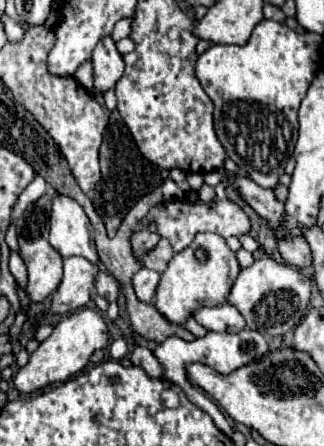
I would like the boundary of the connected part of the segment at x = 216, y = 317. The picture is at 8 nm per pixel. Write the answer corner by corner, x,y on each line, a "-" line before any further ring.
231,305
199,307
193,313
193,319
199,325
203,325
207,331
217,331
217,333
237,333
245,327
241,313

